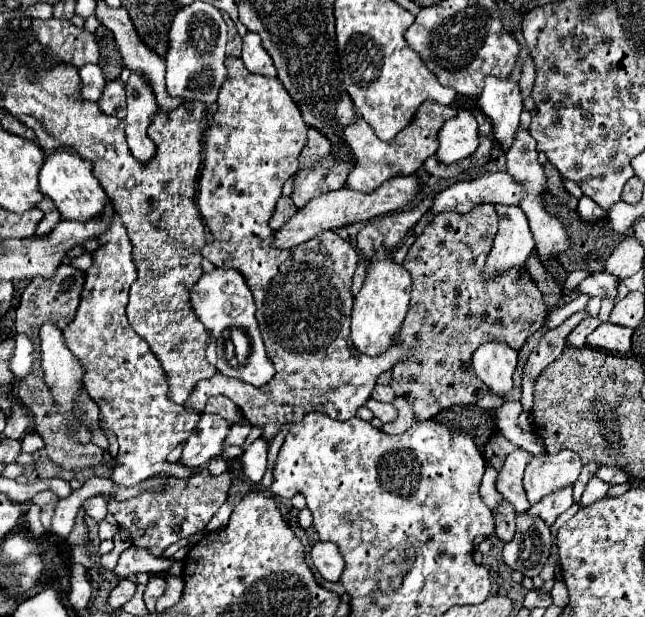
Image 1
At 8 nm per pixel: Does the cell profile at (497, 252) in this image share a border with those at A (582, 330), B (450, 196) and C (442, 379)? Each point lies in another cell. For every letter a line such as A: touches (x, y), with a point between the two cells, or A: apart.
A: apart
B: touches (506, 205)
C: touches (491, 248)

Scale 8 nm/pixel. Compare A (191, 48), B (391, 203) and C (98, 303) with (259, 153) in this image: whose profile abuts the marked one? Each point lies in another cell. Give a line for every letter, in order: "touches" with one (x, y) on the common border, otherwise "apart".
A: touches (224, 79)
B: touches (298, 243)
C: touches (192, 410)

